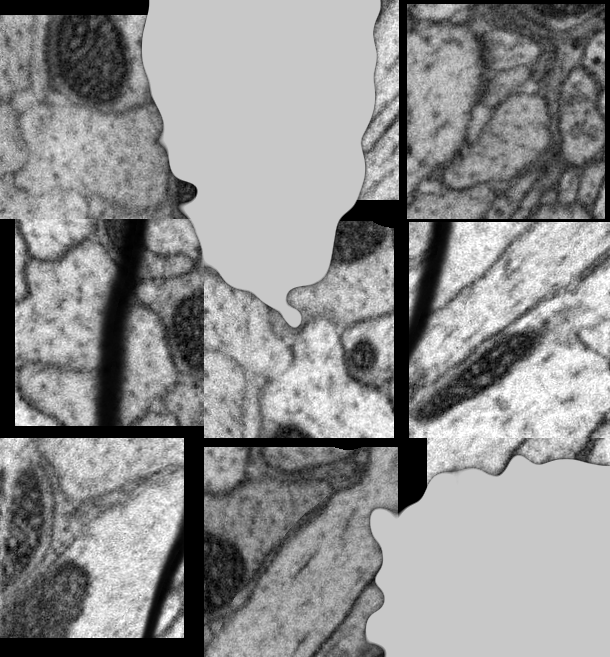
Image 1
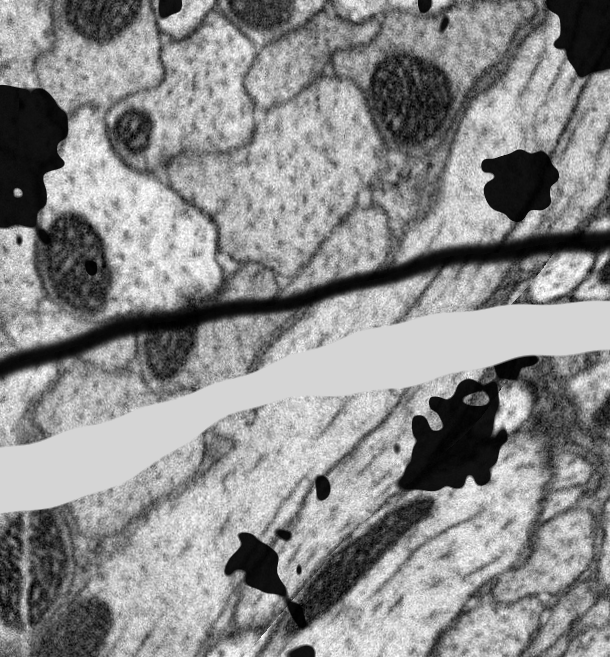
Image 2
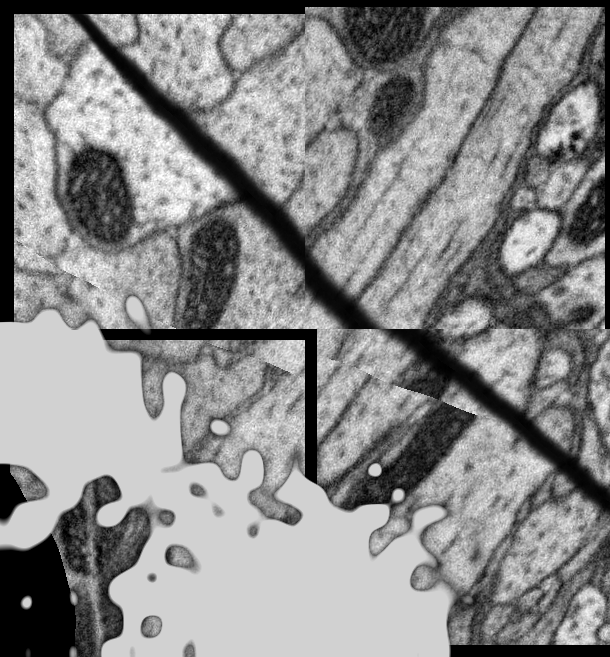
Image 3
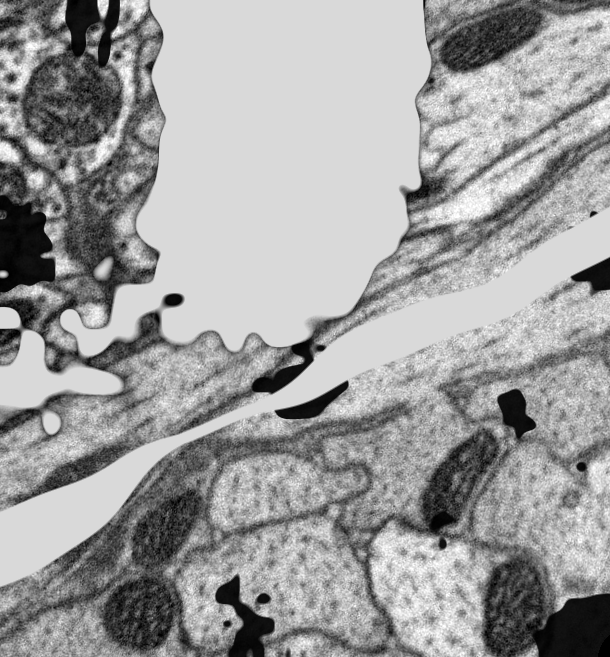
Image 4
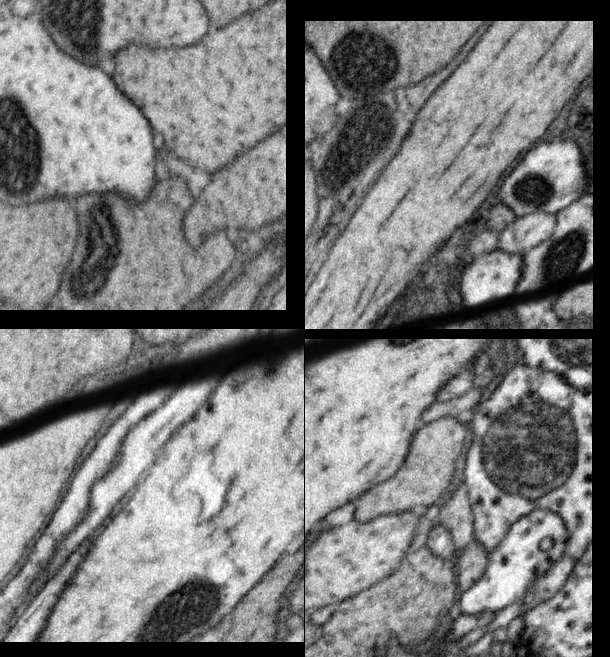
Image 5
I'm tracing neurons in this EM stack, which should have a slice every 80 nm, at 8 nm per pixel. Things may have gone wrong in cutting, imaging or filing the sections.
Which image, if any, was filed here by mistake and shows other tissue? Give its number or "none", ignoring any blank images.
none

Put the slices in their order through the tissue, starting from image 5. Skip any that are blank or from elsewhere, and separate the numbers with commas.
5, 4, 3, 2, 1

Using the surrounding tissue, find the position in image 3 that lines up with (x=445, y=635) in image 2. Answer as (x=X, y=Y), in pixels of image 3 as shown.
(x=501, y=545)

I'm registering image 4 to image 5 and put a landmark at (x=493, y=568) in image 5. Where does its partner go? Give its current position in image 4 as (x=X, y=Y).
(x=142, y=0)

